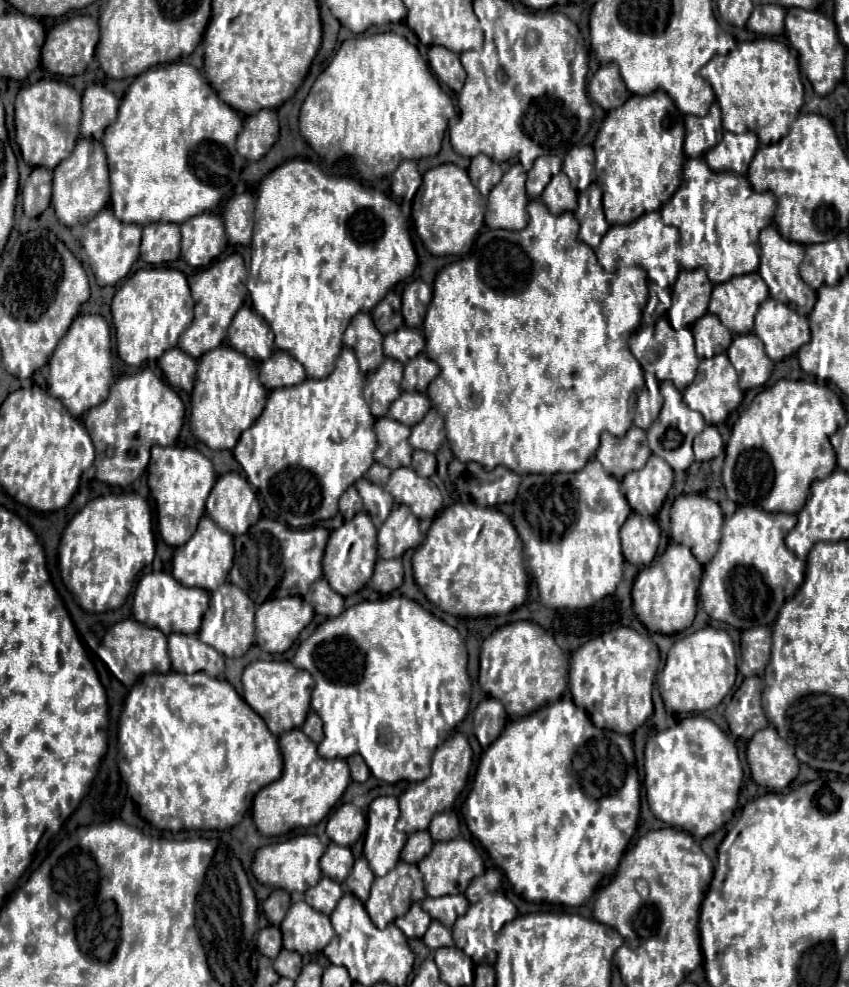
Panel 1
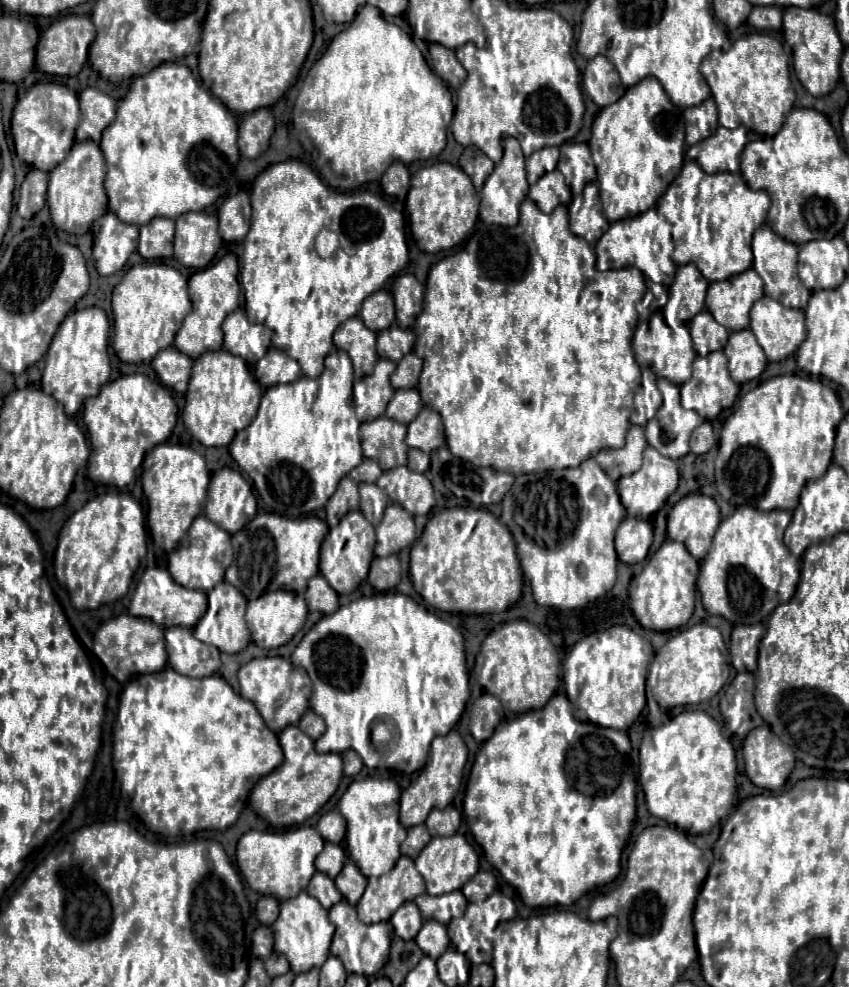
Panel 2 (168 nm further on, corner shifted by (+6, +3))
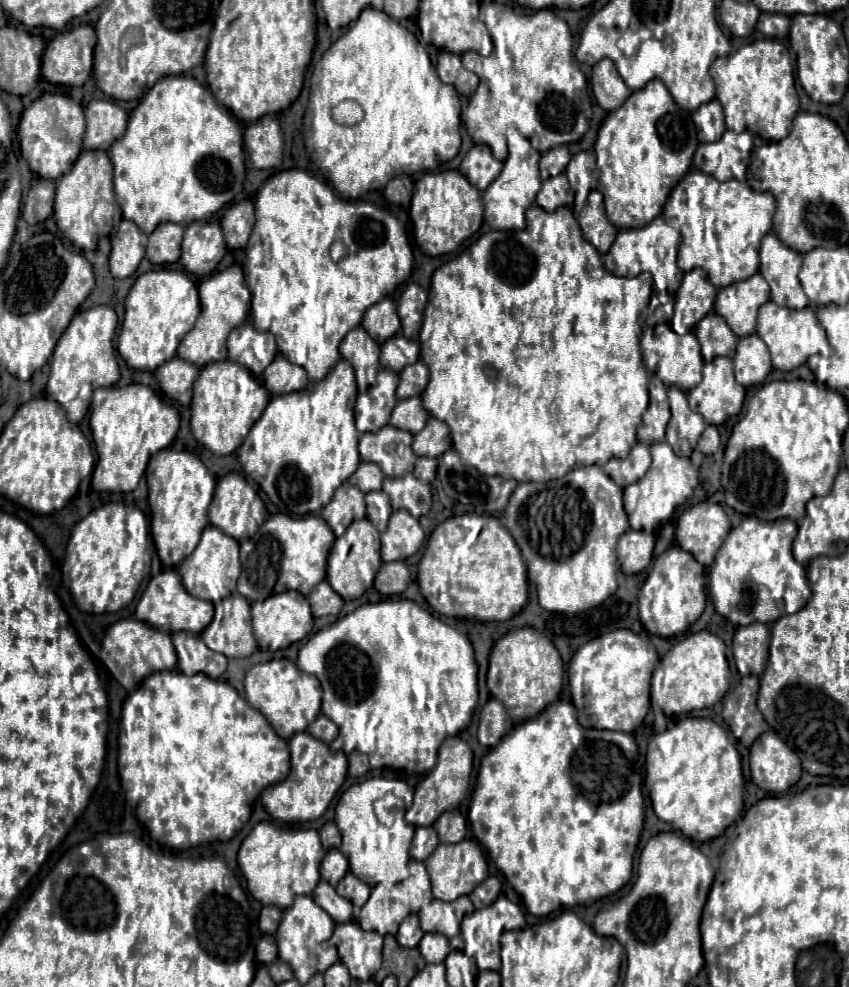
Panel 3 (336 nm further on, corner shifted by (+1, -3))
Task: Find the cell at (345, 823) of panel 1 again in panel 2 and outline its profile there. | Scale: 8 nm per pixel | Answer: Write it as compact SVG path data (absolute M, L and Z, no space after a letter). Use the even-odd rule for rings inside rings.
M334 809L334 811L328 811L320 817L318 825L316 825L316 831L324 837L324 841L330 841L330 843L342 843L344 835L346 835L346 821L344 817Z

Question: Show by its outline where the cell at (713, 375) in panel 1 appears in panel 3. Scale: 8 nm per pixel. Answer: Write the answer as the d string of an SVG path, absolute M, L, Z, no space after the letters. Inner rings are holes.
M717 357L703 367L703 381L687 393L689 407L705 417L709 425L721 425L727 417L739 415L745 389L735 381L733 361Z

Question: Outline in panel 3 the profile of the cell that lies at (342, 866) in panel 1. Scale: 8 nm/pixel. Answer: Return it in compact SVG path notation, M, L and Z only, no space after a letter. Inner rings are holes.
M329 849L321 863L321 877L335 887L345 877L347 871L349 871L347 857L339 849Z

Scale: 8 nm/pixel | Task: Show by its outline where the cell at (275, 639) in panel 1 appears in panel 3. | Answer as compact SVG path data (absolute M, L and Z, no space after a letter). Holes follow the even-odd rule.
M287 591L287 593L279 593L279 595L271 595L269 599L265 599L263 603L253 603L251 605L251 615L253 615L253 633L259 647L261 649L269 649L269 651L277 651L277 649L285 649L291 643L303 639L305 635L309 635L311 627L313 627L313 615L311 615L311 607L305 595L297 593L297 591Z

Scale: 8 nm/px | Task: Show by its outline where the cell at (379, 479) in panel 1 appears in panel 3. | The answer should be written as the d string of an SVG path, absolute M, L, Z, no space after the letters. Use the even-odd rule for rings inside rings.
M361 463L359 469L353 473L351 477L351 483L357 485L363 493L369 493L369 491L377 491L381 489L381 483L383 483L383 471L375 465L375 463Z

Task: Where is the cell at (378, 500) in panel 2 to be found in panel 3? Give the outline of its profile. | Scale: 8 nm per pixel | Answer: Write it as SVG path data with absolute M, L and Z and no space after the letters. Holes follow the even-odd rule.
M369 491L365 495L367 503L367 519L383 533L387 529L387 521L391 517L391 503L383 491Z

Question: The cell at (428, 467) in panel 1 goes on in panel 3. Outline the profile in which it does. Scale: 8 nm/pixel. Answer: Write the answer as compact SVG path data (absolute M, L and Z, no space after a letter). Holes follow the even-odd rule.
M417 457L417 463L415 463L415 475L417 479L425 481L425 483L431 483L435 479L435 469L437 469L437 459L429 459L429 457Z

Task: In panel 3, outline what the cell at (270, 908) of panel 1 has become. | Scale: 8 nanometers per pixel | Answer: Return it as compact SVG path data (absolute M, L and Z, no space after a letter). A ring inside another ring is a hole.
M263 907L259 917L259 927L263 933L273 935L277 931L277 923L281 921L281 909L279 907Z

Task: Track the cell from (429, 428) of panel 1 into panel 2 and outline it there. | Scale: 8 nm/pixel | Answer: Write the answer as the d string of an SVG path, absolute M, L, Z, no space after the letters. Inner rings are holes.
M424 407L420 415L408 425L406 445L430 453L442 447L444 443L446 443L446 437L444 437L444 425L440 415L434 409Z

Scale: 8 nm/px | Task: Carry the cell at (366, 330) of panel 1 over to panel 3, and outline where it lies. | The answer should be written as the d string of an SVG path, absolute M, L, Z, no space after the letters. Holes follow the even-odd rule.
M363 327L351 329L339 345L339 351L345 361L355 369L359 391L373 387L379 371L379 345L369 337Z

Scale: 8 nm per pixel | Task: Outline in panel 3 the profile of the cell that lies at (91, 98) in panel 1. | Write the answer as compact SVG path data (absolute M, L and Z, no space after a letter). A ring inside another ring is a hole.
M93 99L85 107L87 131L83 137L83 149L103 149L107 151L113 141L117 141L127 127L127 113L113 101Z

